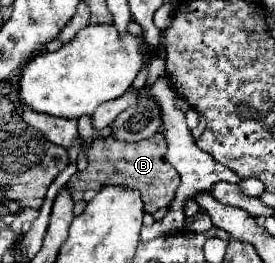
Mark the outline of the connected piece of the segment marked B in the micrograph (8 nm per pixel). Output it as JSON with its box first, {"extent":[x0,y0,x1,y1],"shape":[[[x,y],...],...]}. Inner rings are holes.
{"extent":[69,133,181,213],"shape":[[[155,133],[151,139],[139,141],[139,143],[121,143],[115,141],[113,137],[107,139],[95,139],[89,149],[87,149],[87,159],[89,165],[85,171],[77,171],[71,179],[69,179],[69,187],[73,189],[99,189],[103,185],[125,185],[131,189],[141,191],[141,199],[145,203],[145,211],[147,213],[155,213],[161,207],[167,207],[173,197],[175,197],[175,189],[177,189],[177,181],[181,177],[177,177],[177,171],[167,163],[165,159],[167,153],[167,145],[161,133]]]}

